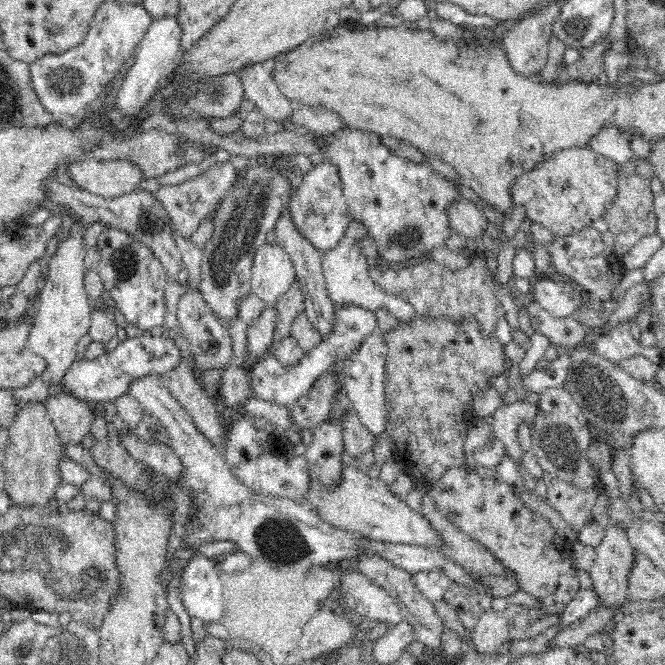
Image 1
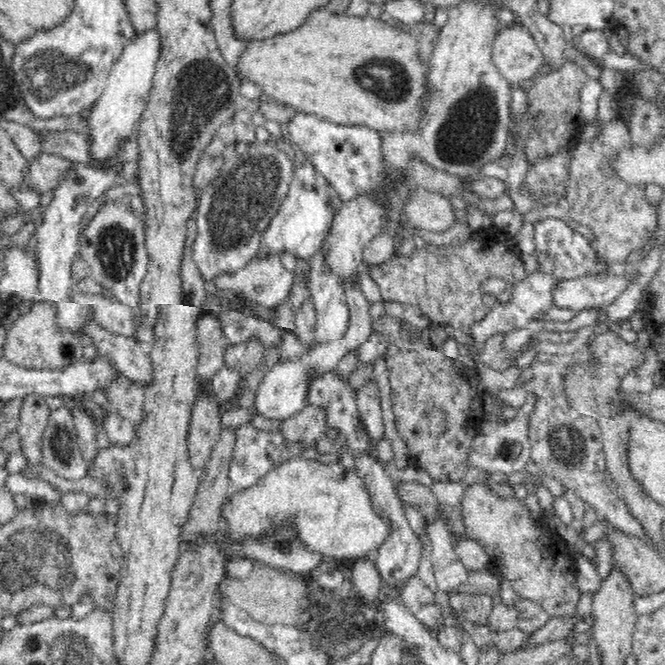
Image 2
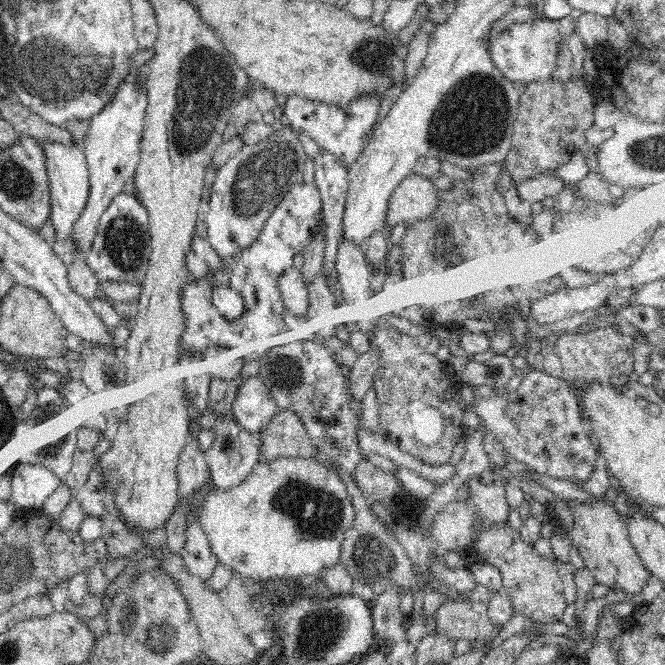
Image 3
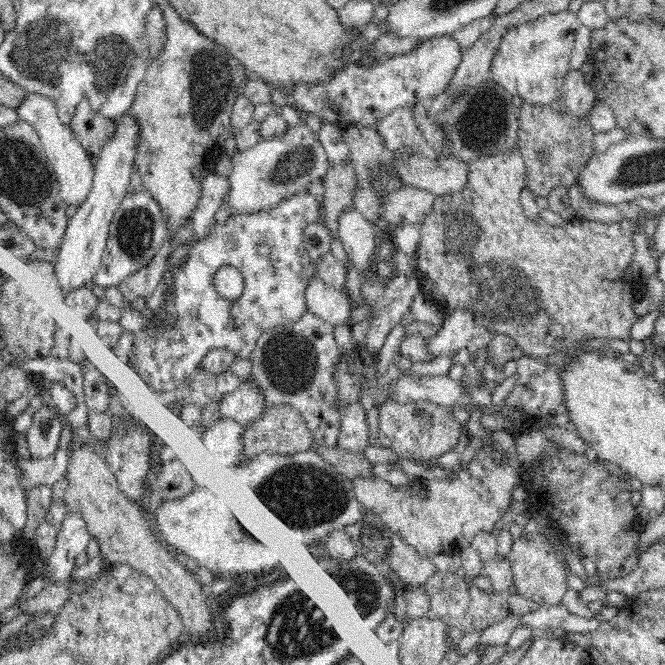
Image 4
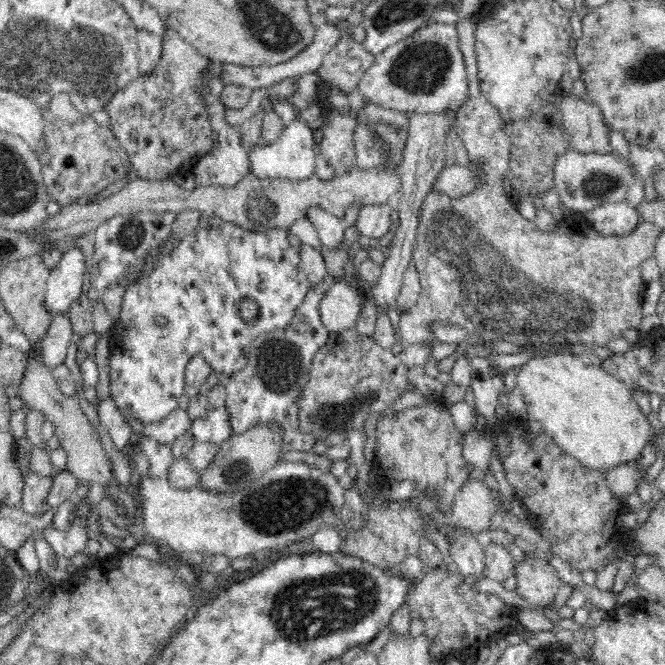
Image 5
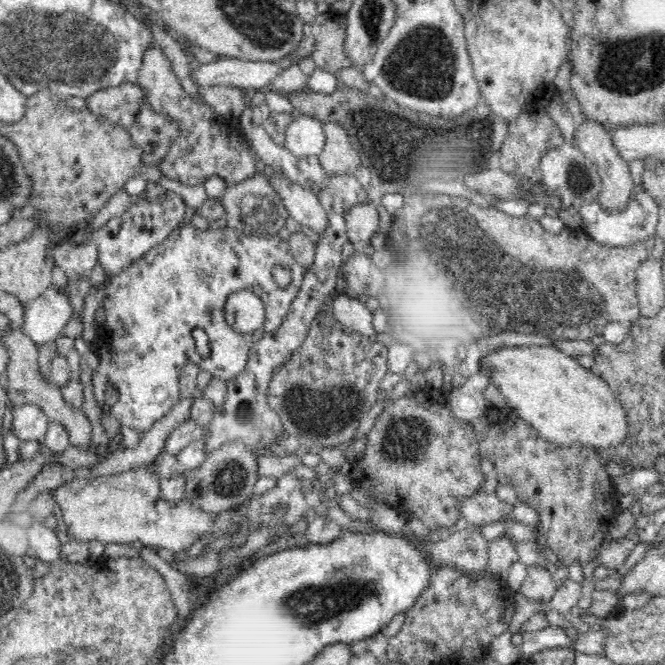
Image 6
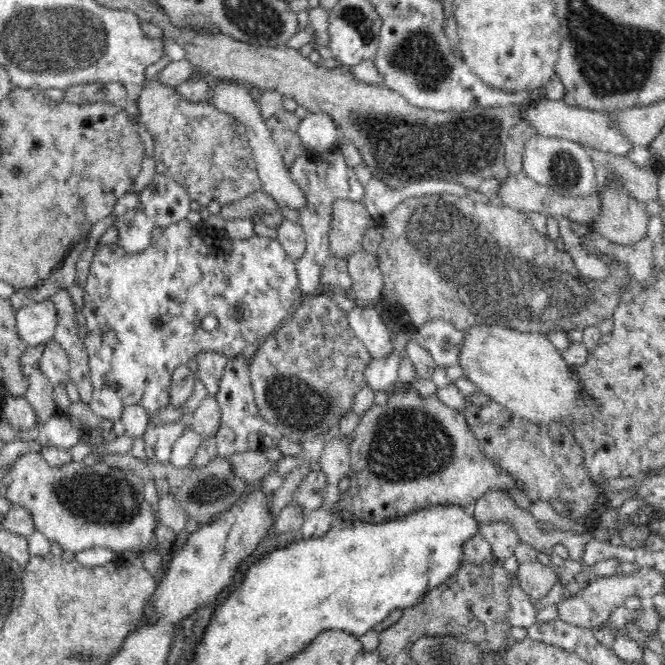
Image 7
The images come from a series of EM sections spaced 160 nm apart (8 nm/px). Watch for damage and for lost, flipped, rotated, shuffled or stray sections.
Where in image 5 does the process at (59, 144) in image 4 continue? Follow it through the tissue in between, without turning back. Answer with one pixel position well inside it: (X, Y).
(10, 113)

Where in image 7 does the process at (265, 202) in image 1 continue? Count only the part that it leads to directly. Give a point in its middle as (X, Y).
(318, 132)

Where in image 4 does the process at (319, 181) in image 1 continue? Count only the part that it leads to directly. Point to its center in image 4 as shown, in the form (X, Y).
(269, 247)

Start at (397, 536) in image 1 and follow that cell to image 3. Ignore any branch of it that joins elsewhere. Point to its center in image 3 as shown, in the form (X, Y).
(290, 519)

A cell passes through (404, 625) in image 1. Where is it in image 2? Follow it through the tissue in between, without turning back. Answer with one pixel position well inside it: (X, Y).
(390, 654)

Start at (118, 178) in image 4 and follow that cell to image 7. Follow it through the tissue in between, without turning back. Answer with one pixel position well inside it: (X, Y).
(36, 323)

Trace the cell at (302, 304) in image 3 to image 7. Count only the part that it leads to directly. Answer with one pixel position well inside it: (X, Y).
(364, 320)

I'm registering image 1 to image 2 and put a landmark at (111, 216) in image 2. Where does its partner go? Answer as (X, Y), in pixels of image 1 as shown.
(121, 218)

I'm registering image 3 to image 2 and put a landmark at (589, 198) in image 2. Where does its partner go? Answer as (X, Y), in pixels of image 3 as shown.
(593, 187)

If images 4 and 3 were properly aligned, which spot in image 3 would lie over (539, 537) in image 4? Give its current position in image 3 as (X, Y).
(536, 550)

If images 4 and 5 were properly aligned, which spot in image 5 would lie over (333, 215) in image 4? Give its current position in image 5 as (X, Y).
(321, 227)

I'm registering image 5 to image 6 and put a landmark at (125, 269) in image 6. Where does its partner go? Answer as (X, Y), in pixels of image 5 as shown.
(125, 269)

